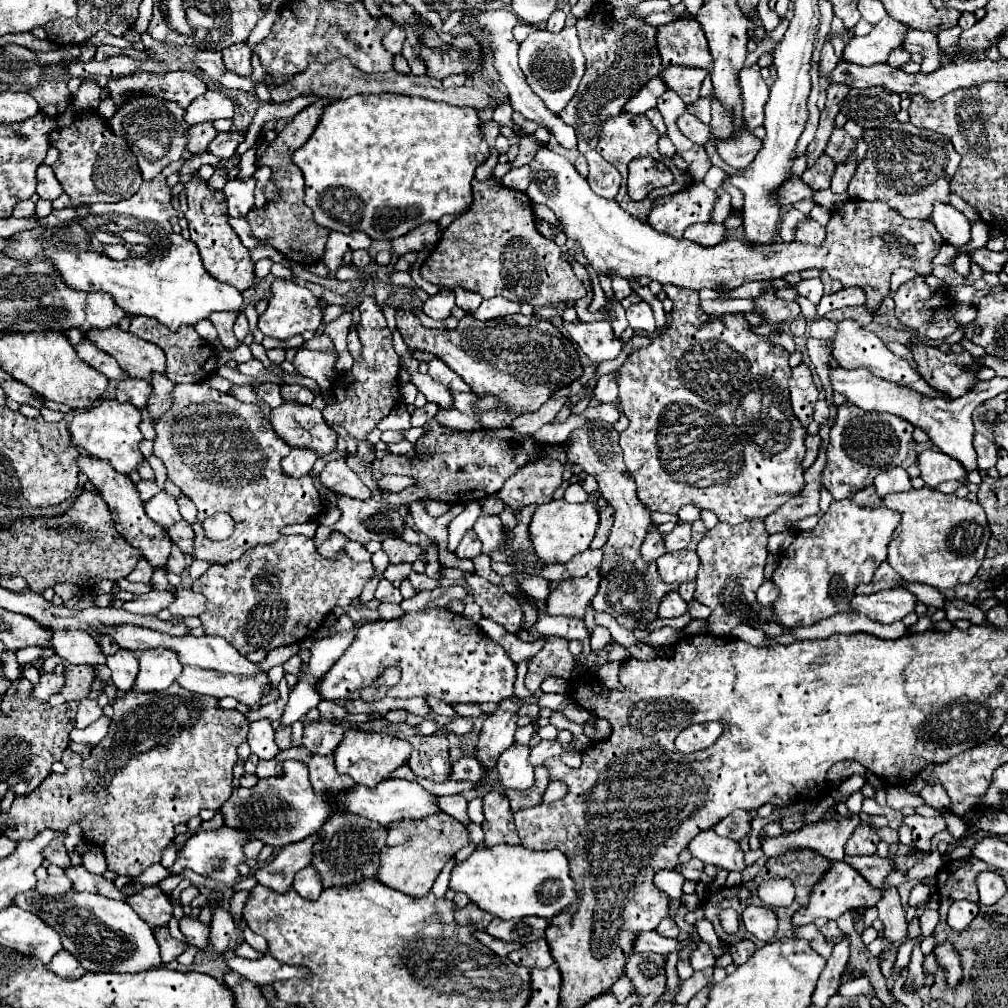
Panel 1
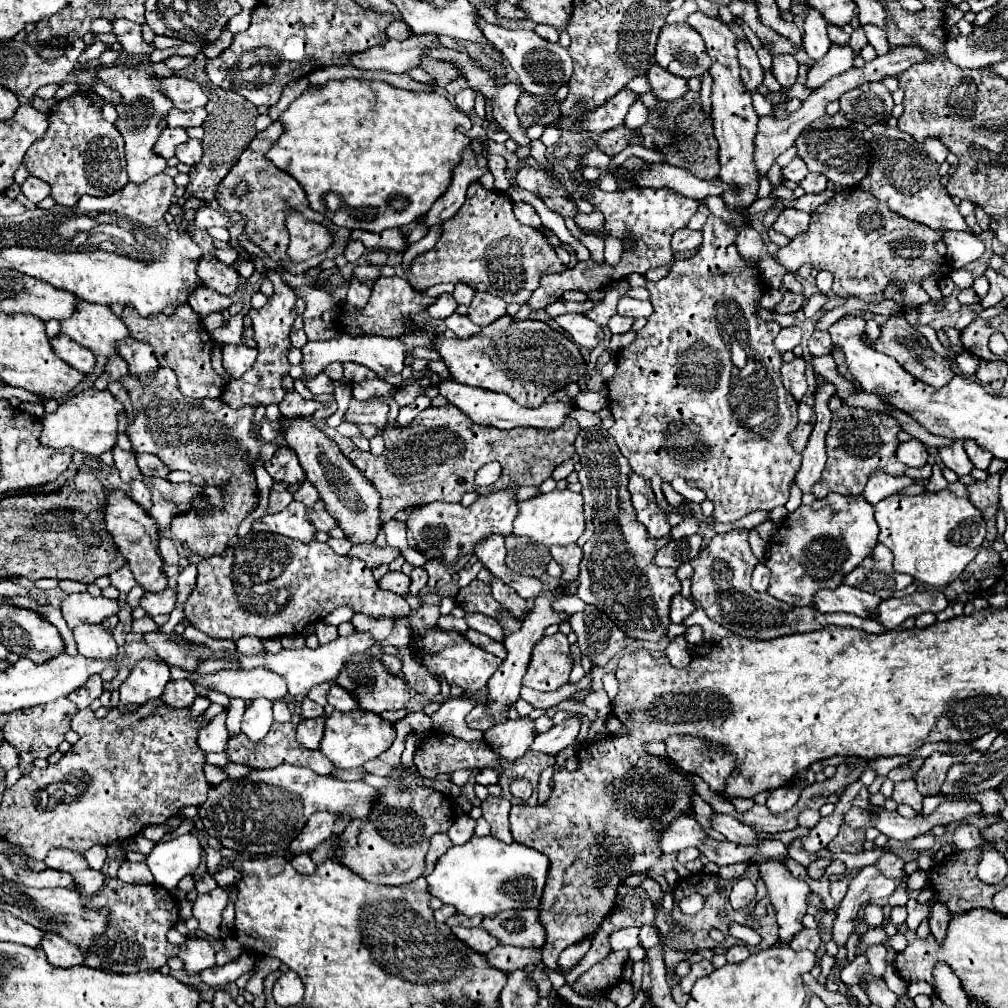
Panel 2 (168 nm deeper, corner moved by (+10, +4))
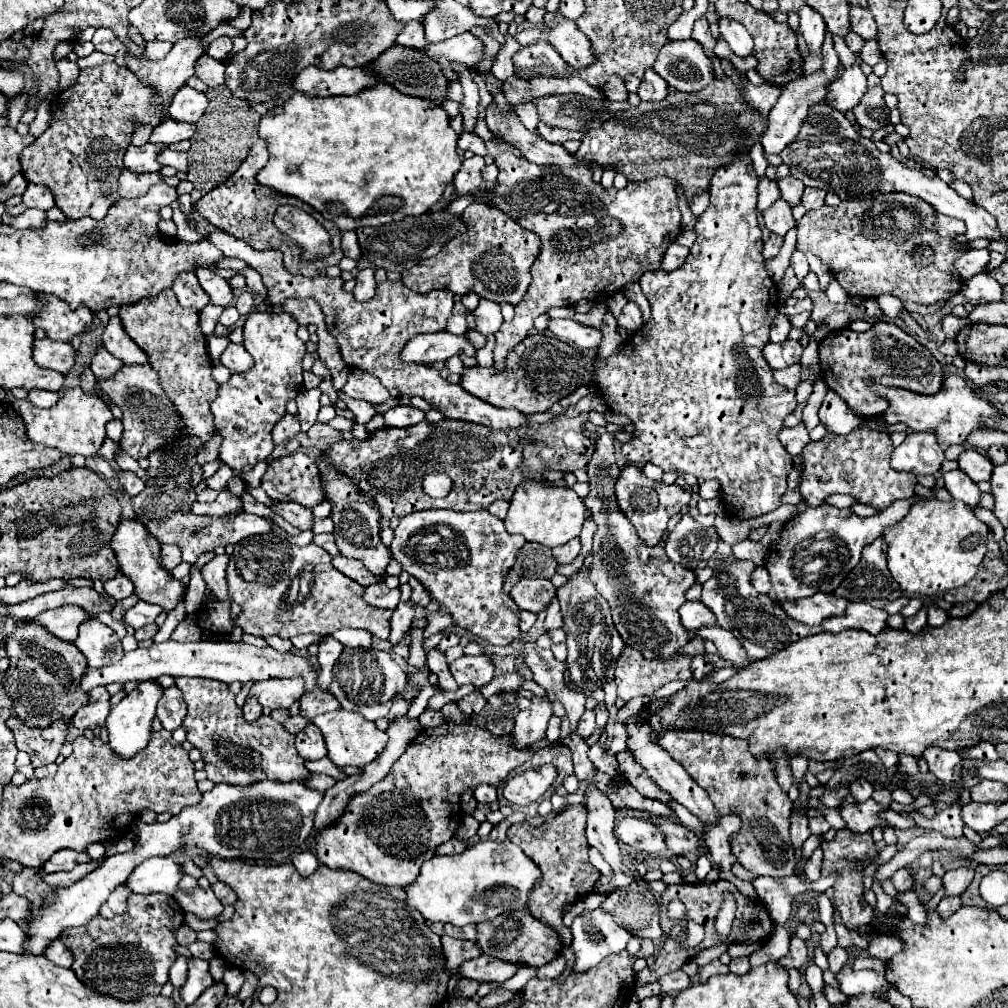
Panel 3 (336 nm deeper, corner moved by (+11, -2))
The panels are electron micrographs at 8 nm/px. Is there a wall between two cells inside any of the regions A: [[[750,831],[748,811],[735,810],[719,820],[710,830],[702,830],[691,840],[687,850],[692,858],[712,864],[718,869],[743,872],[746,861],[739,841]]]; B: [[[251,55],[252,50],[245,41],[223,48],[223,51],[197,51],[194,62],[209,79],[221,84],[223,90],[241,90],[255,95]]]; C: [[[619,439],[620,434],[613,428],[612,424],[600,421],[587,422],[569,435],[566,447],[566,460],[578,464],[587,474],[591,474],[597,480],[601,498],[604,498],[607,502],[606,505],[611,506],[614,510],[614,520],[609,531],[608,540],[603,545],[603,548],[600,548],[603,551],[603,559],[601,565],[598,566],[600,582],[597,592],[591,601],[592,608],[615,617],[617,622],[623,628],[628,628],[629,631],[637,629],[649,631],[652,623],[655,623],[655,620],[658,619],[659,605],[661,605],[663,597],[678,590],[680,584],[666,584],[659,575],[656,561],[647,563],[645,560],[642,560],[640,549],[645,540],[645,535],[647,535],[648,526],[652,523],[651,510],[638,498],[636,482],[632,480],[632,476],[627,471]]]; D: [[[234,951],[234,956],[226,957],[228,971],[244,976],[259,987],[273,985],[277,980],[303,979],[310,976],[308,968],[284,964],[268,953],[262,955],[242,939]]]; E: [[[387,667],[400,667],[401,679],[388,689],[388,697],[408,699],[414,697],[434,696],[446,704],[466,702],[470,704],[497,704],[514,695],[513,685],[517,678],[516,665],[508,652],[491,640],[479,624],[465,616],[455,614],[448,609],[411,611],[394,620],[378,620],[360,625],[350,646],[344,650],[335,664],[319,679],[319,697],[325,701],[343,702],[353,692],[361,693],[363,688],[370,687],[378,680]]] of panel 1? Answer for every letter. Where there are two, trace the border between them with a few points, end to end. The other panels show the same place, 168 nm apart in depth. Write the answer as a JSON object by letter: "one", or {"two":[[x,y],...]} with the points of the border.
{"A":{"two":[[712,828],[719,835],[738,841]]},"B":{"two":[[221,51],[223,63],[228,69],[238,75],[250,76]]},"C":"one","D":{"two":[[262,955],[254,959],[238,955],[234,956]]},"E":"one"}

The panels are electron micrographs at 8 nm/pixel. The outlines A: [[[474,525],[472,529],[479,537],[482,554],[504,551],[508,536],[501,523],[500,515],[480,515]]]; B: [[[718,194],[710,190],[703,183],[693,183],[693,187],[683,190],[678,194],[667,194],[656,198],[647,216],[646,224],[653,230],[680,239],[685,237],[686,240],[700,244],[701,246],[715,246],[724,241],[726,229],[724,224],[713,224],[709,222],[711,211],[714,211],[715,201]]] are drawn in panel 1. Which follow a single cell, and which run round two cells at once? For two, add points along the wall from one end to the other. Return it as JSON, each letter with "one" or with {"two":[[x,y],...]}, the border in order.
{"A":"one","B":{"two":[[708,222],[691,224],[684,230],[684,236]]}}

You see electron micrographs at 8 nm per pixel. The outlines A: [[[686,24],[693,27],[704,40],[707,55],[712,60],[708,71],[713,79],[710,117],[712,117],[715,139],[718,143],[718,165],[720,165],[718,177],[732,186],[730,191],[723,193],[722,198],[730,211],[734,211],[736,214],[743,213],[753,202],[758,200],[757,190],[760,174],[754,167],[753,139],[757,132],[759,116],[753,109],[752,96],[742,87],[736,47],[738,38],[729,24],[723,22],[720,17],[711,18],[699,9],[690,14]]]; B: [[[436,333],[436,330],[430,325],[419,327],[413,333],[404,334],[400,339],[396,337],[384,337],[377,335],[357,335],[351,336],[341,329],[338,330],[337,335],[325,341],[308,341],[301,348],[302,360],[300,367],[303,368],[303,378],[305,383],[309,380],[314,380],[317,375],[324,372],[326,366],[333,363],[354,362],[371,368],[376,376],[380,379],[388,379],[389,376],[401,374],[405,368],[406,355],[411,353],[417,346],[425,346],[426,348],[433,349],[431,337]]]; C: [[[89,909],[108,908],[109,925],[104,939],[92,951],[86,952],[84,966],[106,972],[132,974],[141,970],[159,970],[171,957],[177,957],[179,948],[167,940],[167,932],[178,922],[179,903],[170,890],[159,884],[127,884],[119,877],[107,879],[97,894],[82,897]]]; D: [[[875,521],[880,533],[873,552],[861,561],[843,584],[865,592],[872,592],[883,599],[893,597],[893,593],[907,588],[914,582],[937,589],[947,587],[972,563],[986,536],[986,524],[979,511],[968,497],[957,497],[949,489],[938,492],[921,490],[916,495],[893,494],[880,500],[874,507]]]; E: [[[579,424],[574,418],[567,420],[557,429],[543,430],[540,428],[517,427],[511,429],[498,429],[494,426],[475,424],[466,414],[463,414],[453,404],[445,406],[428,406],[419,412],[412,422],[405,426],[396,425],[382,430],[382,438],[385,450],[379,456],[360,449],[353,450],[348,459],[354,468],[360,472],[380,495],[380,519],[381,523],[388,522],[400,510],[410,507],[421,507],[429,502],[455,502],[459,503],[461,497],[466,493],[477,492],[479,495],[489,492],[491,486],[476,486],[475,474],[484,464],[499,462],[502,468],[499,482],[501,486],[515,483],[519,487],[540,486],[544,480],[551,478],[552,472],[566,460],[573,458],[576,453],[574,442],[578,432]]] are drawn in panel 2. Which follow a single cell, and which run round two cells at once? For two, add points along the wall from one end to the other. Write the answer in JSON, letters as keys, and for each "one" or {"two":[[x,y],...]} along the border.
{"A":"one","B":"one","C":"one","D":{"two":[[878,543],[882,543],[891,553],[892,567],[896,571],[907,573],[915,581]]},"E":"one"}

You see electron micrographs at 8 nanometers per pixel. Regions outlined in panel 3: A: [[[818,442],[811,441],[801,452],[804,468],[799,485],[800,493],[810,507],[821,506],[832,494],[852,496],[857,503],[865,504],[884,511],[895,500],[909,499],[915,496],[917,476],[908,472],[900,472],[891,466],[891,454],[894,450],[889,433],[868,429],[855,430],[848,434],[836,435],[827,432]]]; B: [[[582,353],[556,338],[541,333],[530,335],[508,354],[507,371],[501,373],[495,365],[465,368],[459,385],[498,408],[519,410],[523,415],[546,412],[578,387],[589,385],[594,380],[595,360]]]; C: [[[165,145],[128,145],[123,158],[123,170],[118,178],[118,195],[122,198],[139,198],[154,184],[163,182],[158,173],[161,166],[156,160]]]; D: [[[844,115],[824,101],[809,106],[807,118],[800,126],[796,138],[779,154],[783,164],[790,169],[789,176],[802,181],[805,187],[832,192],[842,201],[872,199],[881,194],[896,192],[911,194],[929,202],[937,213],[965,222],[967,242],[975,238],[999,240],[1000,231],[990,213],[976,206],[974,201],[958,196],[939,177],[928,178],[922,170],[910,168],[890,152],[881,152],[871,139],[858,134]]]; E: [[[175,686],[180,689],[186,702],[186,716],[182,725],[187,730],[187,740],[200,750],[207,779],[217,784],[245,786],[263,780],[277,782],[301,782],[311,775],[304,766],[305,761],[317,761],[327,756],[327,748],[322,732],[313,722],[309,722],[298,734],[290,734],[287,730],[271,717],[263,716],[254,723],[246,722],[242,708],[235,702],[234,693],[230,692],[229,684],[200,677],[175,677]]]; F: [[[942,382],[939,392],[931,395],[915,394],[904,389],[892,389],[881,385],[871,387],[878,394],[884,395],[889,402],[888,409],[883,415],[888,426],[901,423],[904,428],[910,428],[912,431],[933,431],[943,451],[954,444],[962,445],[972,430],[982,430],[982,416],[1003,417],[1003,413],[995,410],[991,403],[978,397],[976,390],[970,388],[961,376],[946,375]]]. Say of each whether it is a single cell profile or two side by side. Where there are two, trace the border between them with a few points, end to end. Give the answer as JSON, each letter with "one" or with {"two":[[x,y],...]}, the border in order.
{"A":"one","B":"one","C":{"two":[[123,169],[129,169],[133,172],[157,173]]},"D":"one","E":{"two":[[295,735],[294,746],[296,752],[304,761]]},"F":"one"}

